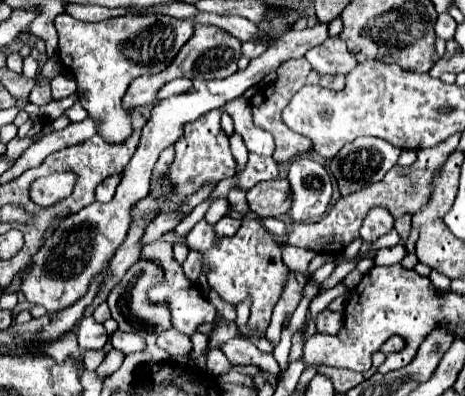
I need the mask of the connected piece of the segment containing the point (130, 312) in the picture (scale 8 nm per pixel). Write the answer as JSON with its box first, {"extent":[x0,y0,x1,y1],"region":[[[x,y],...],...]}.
{"extent":[108,259,172,347],"region":[[[140,259],[136,261],[126,275],[122,277],[122,281],[110,291],[110,299],[108,299],[108,307],[112,311],[112,317],[118,321],[118,329],[120,331],[128,331],[128,333],[138,333],[142,335],[150,347],[154,347],[156,337],[172,327],[172,317],[170,317],[170,309],[164,303],[152,303],[148,299],[148,289],[152,285],[158,285],[158,281],[162,281],[164,269],[150,261],[150,259]]]}

